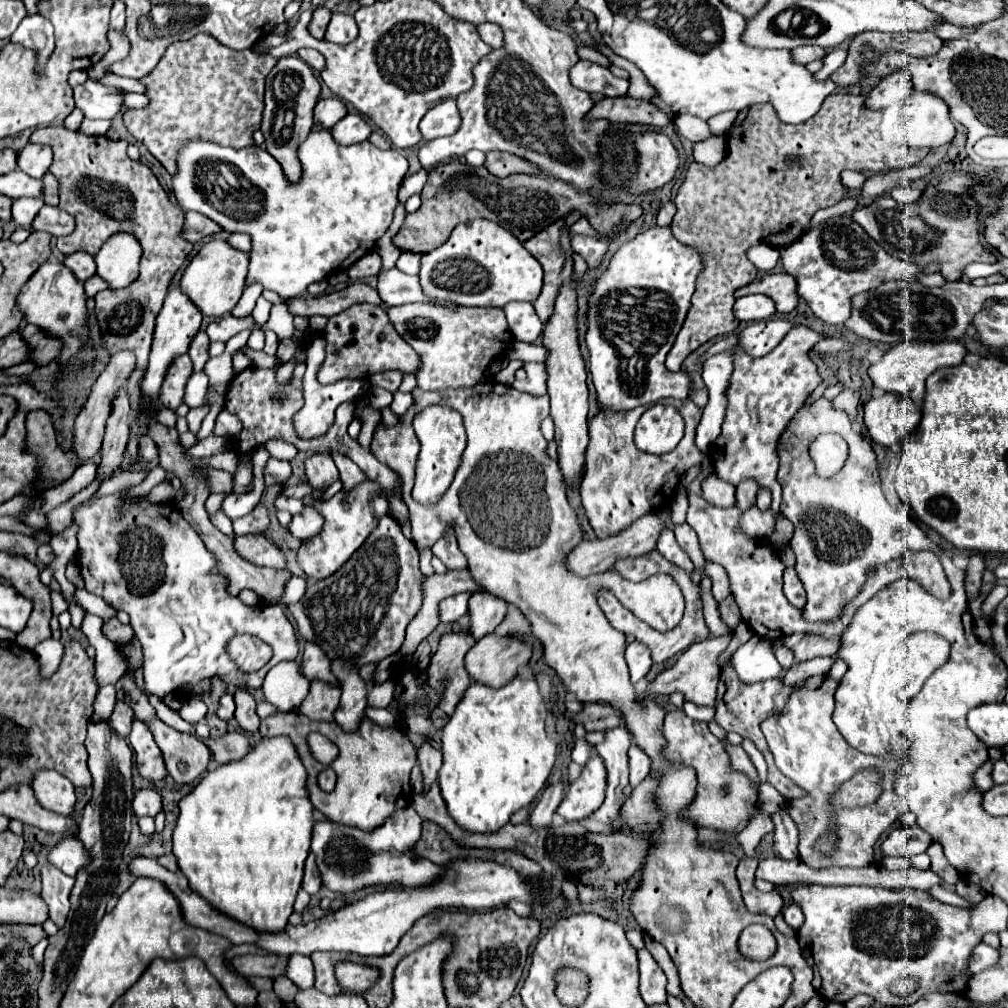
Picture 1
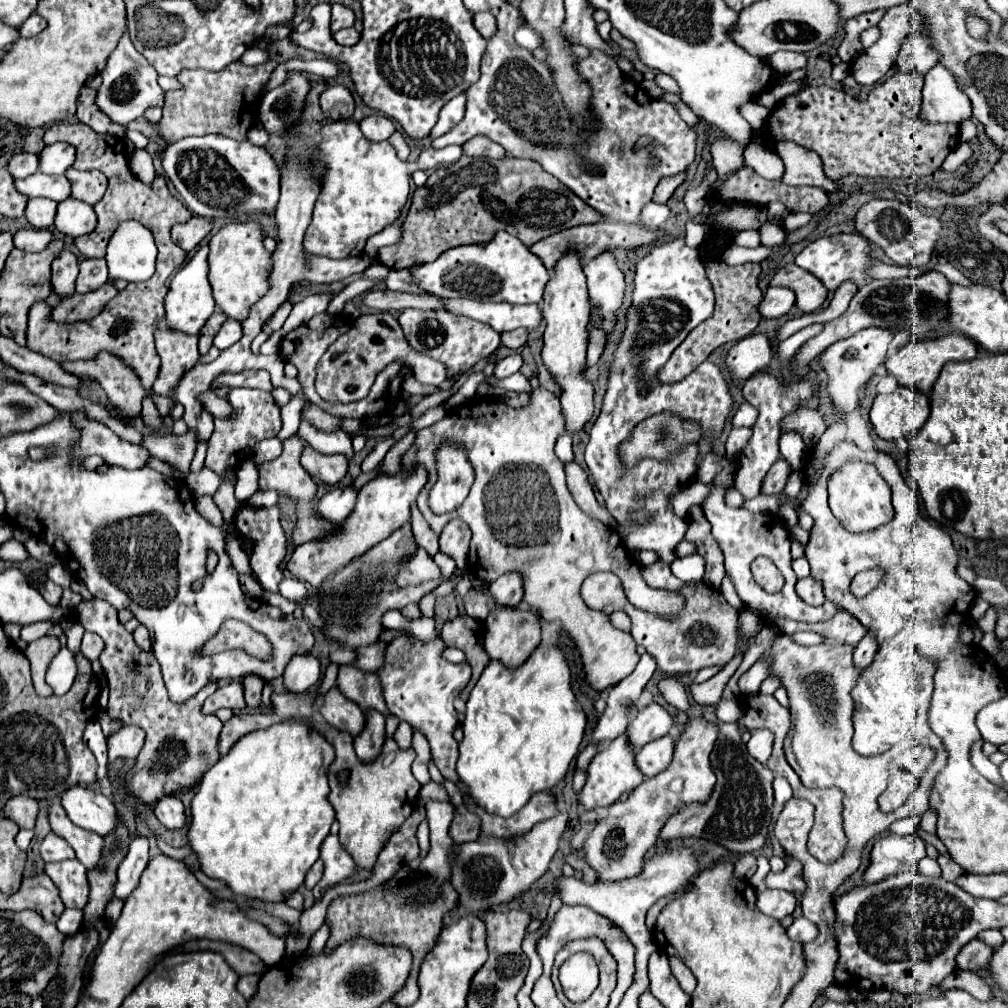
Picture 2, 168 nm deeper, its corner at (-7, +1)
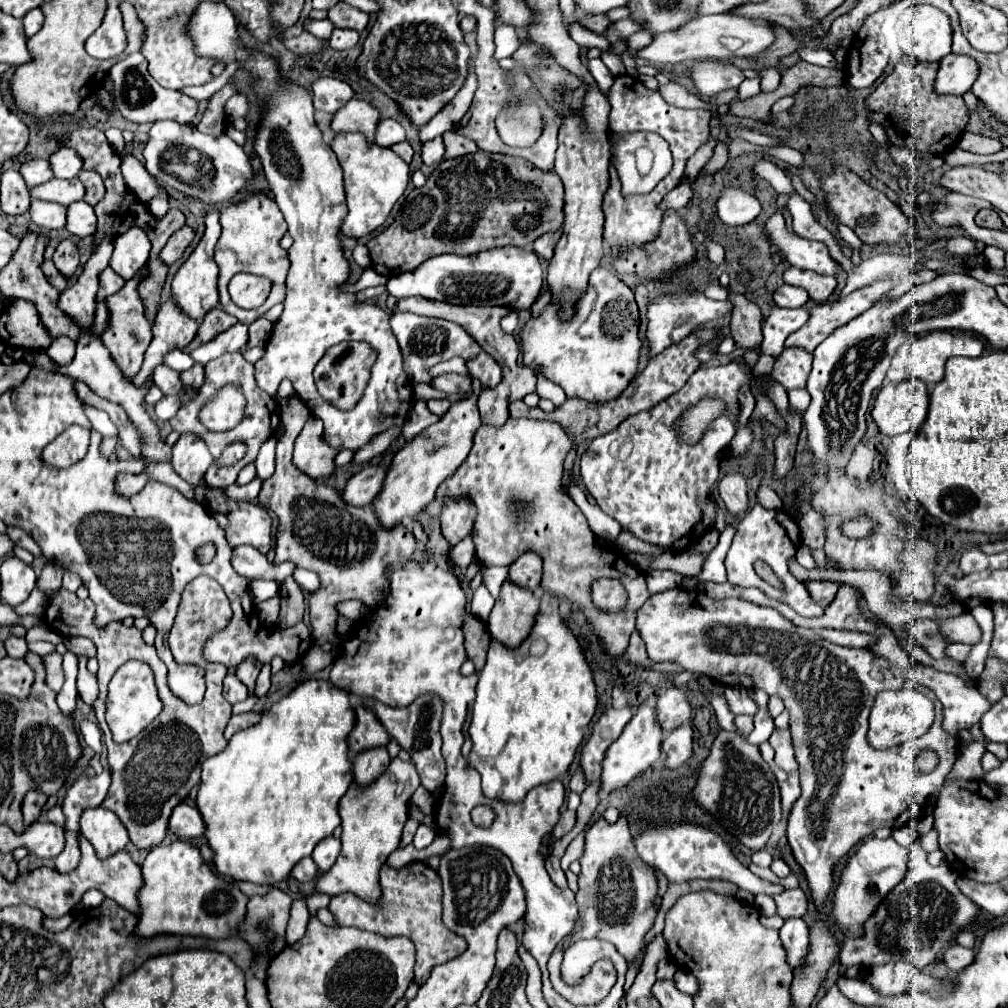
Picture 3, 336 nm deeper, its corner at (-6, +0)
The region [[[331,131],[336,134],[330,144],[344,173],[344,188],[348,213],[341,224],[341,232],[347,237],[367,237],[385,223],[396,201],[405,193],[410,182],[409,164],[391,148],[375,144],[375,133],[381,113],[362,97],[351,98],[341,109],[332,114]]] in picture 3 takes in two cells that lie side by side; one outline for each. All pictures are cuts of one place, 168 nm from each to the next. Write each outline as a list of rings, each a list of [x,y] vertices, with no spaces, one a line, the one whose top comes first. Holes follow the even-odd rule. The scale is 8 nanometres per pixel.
[[[362,97],[351,98],[341,109],[332,114],[331,131],[333,133],[359,133],[368,143],[374,143],[379,122],[384,119],[381,113]]]
[[[338,133],[330,144],[344,173],[344,188],[348,213],[341,224],[347,237],[367,237],[385,223],[396,201],[405,193],[410,182],[409,164],[391,148],[368,143],[359,133]]]

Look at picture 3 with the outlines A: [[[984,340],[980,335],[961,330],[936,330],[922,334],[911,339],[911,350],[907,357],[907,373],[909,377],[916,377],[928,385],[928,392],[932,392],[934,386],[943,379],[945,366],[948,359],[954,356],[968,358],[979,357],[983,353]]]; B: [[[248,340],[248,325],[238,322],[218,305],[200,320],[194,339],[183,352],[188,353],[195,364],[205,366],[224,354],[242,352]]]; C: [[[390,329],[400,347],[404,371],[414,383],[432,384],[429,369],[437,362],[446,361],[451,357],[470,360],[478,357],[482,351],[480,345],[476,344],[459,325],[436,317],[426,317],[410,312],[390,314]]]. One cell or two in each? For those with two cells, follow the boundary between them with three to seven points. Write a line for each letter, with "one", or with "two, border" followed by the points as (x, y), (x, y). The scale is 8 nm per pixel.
A: one
B: two, border (237, 321), (213, 338), (188, 353)
C: one

